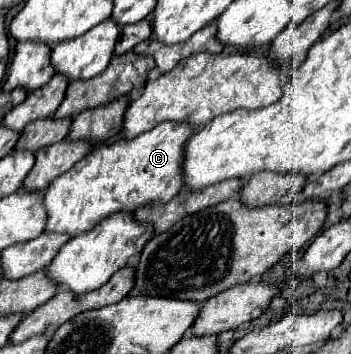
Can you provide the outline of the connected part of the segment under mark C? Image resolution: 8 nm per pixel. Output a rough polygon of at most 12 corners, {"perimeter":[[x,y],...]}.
{"perimeter":[[195,127],[97,145],[45,193],[71,237],[183,187]]}

